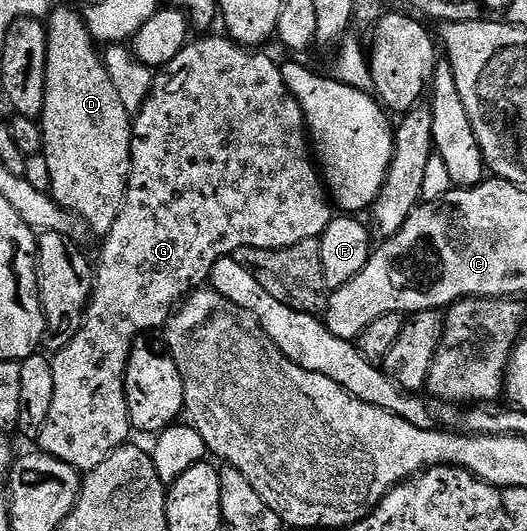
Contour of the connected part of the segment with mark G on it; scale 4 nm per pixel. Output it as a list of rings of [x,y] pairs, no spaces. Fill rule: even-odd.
[[[216,33],[208,34],[206,37],[199,37],[199,40],[188,42],[181,49],[181,53],[177,53],[177,57],[173,57],[173,61],[169,61],[162,67],[162,69],[154,76],[151,84],[151,92],[149,97],[144,101],[143,107],[134,116],[131,124],[131,172],[129,173],[129,181],[127,182],[127,196],[123,202],[123,208],[121,213],[117,217],[117,221],[113,225],[113,229],[102,240],[103,243],[103,256],[100,257],[99,263],[97,259],[97,270],[94,272],[95,285],[91,288],[91,301],[87,305],[87,313],[83,316],[83,324],[81,329],[77,333],[77,337],[73,337],[73,341],[69,341],[69,345],[65,345],[65,349],[54,352],[51,364],[53,365],[53,405],[49,409],[49,418],[45,421],[45,429],[41,429],[37,440],[38,450],[46,453],[46,455],[52,455],[57,457],[57,461],[65,461],[65,465],[73,465],[80,473],[86,473],[97,469],[97,465],[101,465],[101,461],[105,461],[105,457],[109,457],[117,450],[118,447],[124,446],[128,442],[127,439],[130,435],[133,435],[133,428],[131,426],[131,410],[127,404],[127,390],[125,389],[125,381],[127,380],[127,362],[131,356],[131,345],[136,339],[146,336],[148,333],[155,333],[158,329],[166,328],[173,312],[186,300],[187,296],[192,291],[202,288],[204,284],[211,278],[211,270],[213,265],[217,265],[219,259],[226,259],[234,256],[235,252],[241,250],[242,247],[256,247],[257,249],[277,249],[278,247],[292,247],[297,245],[301,241],[306,239],[318,239],[323,234],[323,230],[329,226],[333,218],[333,203],[329,198],[329,192],[325,186],[324,180],[321,178],[321,171],[314,162],[313,151],[309,146],[309,134],[308,123],[301,105],[296,101],[293,93],[285,85],[285,80],[282,77],[282,69],[278,62],[274,63],[267,55],[262,55],[262,50],[252,49],[250,47],[243,47],[240,43],[236,43],[234,39],[230,37],[224,37],[222,34],[215,35]]]

